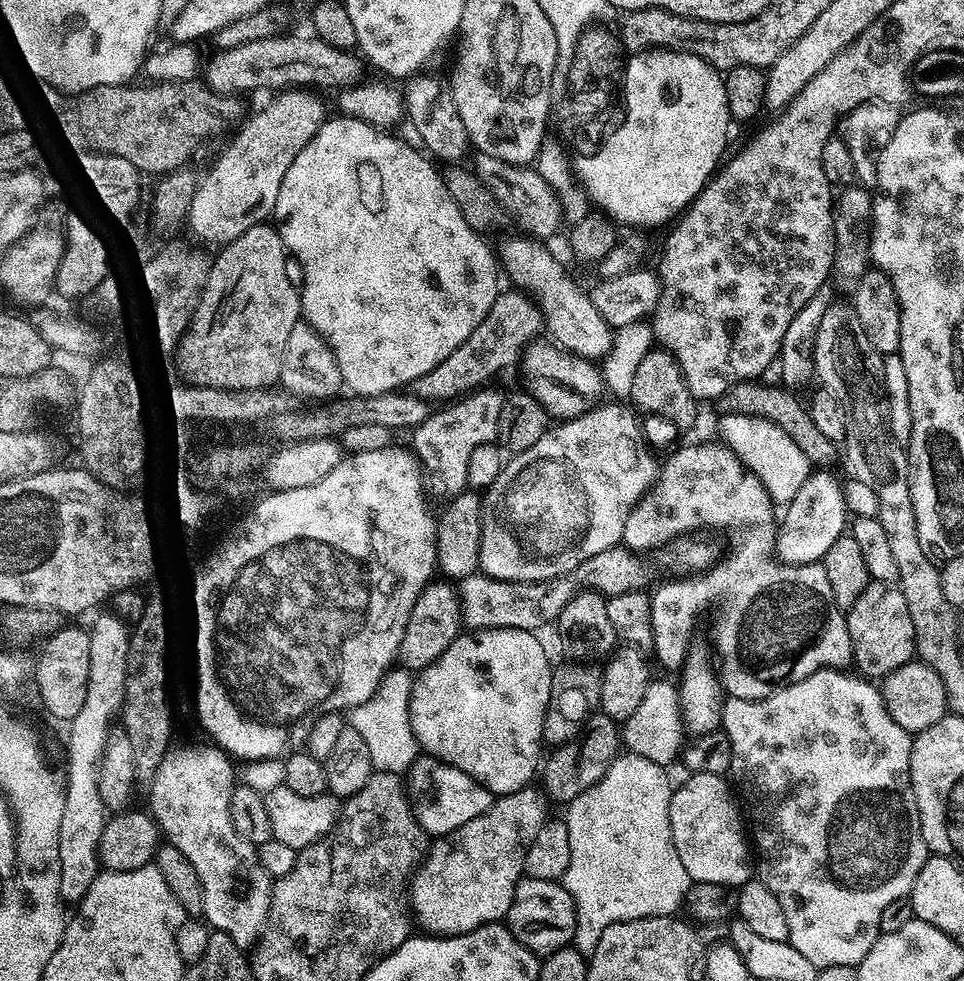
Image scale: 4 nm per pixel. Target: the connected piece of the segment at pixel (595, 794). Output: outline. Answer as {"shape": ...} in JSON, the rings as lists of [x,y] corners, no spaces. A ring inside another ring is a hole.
{"shape":[[[625,751],[616,757],[616,761],[608,767],[604,777],[594,786],[590,786],[590,790],[586,790],[582,794],[578,794],[578,798],[574,798],[567,805],[568,816],[566,815],[566,823],[570,830],[570,866],[566,866],[566,874],[563,878],[564,889],[567,890],[574,898],[574,906],[576,907],[576,939],[574,946],[583,956],[591,958],[594,950],[598,946],[598,938],[602,938],[602,930],[606,930],[606,926],[614,926],[621,924],[624,920],[640,920],[644,916],[676,916],[681,911],[682,905],[685,903],[690,887],[690,881],[686,874],[686,866],[682,866],[682,858],[678,858],[678,850],[674,850],[674,838],[670,830],[670,798],[674,791],[674,784],[668,781],[668,776],[661,765],[650,762],[648,758],[638,758],[638,754]]]}

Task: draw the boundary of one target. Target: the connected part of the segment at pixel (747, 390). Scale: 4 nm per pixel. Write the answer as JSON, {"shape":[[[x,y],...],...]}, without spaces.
{"shape":[[[745,382],[736,384],[730,391],[719,397],[718,405],[721,413],[731,413],[738,416],[763,417],[774,427],[780,427],[794,440],[799,450],[806,454],[806,458],[812,466],[832,466],[828,464],[837,463],[838,445],[830,442],[814,426],[811,414],[807,407],[796,398],[797,393],[775,383]]]}

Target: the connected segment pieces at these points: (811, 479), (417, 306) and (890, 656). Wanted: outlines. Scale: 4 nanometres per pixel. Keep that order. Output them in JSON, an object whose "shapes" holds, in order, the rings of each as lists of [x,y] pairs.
{"shapes":[[[[813,471],[803,482],[802,488],[794,495],[793,500],[783,509],[784,516],[782,512],[779,517],[776,529],[776,554],[787,563],[815,564],[823,561],[826,550],[830,550],[830,546],[834,546],[834,542],[838,542],[838,538],[845,535],[850,513],[844,501],[844,484],[841,481],[836,481],[828,472],[831,471]]],[[[336,114],[333,120],[332,117],[325,119],[318,134],[314,134],[314,138],[306,142],[302,154],[298,154],[294,162],[290,162],[290,170],[286,170],[286,178],[282,178],[282,190],[278,190],[275,210],[277,217],[288,216],[280,232],[289,253],[295,259],[297,256],[304,267],[304,284],[302,280],[300,293],[303,319],[323,333],[335,352],[339,369],[342,370],[343,387],[349,388],[352,394],[360,398],[379,398],[387,392],[407,389],[418,378],[422,378],[422,374],[430,374],[434,366],[446,362],[446,358],[450,358],[450,354],[454,354],[454,350],[458,350],[458,346],[462,346],[462,342],[466,342],[466,338],[470,338],[470,334],[478,330],[482,318],[490,314],[490,306],[494,306],[502,288],[497,253],[493,249],[491,252],[484,241],[487,239],[475,232],[466,218],[462,218],[458,202],[454,202],[454,198],[450,198],[450,190],[446,190],[441,169],[436,169],[437,165],[419,147],[411,148],[406,141],[392,135],[396,134],[389,134],[372,124],[355,120],[353,116]]],[[[872,580],[866,590],[858,594],[858,602],[847,609],[846,617],[852,643],[852,660],[865,677],[889,676],[916,656],[916,635],[914,622],[910,622],[910,606],[906,606],[906,598],[896,584]]]]}

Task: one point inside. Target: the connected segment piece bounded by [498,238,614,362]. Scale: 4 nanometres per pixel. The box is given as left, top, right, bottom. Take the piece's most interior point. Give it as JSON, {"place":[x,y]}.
{"place":[571,318]}

